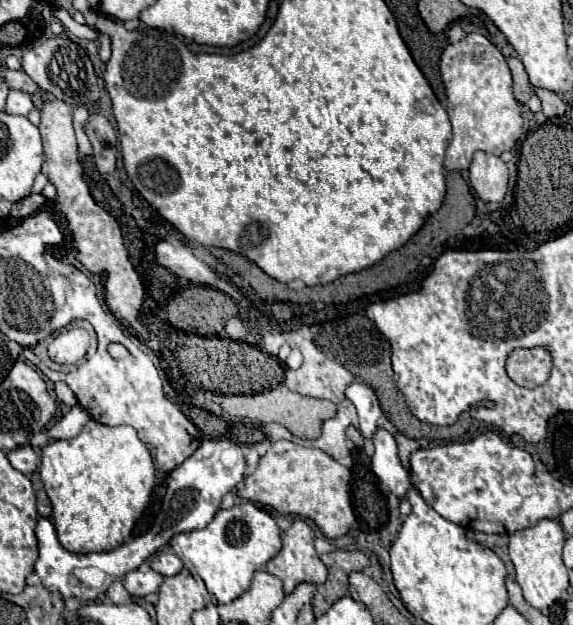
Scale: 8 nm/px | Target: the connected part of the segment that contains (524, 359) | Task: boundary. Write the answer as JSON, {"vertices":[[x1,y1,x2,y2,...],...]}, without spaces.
{"vertices":[[544,348,514,350,506,362,508,376,518,386,524,386,524,388,534,388,544,384,548,380,550,368,552,368,552,360]]}

